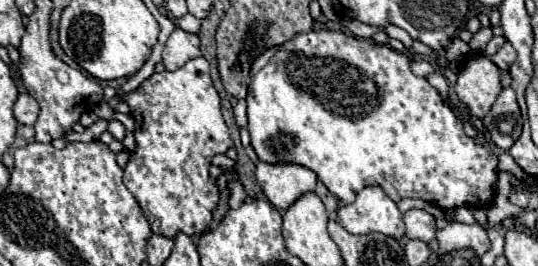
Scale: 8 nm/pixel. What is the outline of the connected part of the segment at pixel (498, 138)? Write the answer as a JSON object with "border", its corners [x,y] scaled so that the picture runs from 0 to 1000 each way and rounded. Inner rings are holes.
{"border":[[[937,331],[918,383],[914,414],[896,444],[900,481],[911,496],[914,534],[933,556],[948,564],[948,549],[963,526],[970,496],[970,436],[959,383],[959,353],[952,331]]]}

